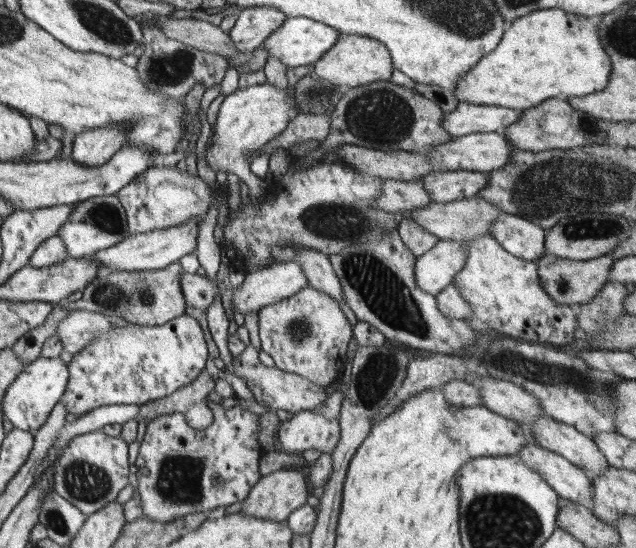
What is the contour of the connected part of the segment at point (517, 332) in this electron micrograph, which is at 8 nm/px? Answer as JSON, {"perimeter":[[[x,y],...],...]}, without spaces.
{"perimeter":[[[476,237],[462,241],[466,247],[466,265],[454,277],[452,287],[472,307],[472,319],[482,319],[490,329],[526,343],[550,343],[552,347],[570,345],[578,327],[576,311],[556,303],[538,283],[538,265],[508,253],[494,237]]]}

